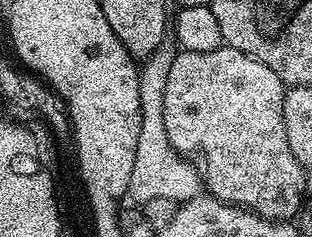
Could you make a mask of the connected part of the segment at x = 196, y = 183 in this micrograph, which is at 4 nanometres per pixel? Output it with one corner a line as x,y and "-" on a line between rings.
168,48
155,50
151,58
143,63
140,70
140,99
142,100
142,128
138,136
138,152
134,152
134,172
130,172
130,184
128,185
127,197
133,198
133,203
143,204
155,199
174,200
176,203
188,202
191,198
197,198
202,192
202,174
199,169
191,166
189,159
183,154
179,154
170,144
166,134
166,124
164,123
164,109
162,100
164,99
164,89
166,88
166,76
170,76
170,64
174,57
173,51

